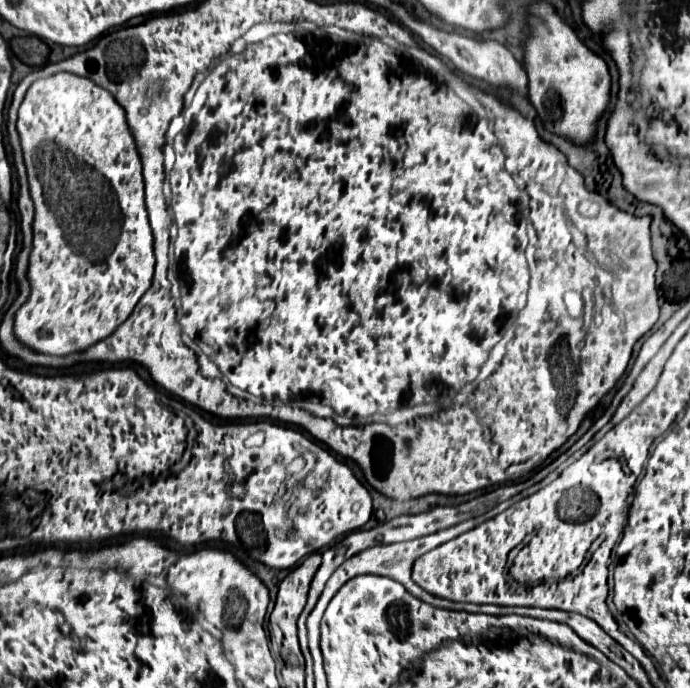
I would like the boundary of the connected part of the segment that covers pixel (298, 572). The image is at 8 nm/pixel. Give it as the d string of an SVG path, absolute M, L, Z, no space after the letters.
M310 554L300 562L298 568L294 568L280 584L276 606L270 614L270 620L276 622L284 632L284 654L300 654L298 646L298 634L296 634L296 620L306 604L306 594L310 588L310 582L320 566L322 556Z

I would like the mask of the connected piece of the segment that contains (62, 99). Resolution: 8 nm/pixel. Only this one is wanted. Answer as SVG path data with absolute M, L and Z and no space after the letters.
M60 72L52 74L48 78L38 78L26 92L20 110L18 110L18 122L16 130L20 134L20 144L22 144L22 154L24 154L24 164L26 164L26 174L28 174L28 184L30 184L30 196L34 202L34 224L32 224L32 252L28 260L28 282L30 282L30 296L22 308L18 308L16 318L14 318L14 338L42 354L50 356L68 356L72 352L82 352L96 344L98 340L104 340L110 336L134 310L142 294L150 288L152 284L152 274L154 274L154 238L152 230L148 224L148 212L144 204L144 180L142 180L142 162L138 156L138 150L134 146L134 138L128 130L126 124L126 114L116 104L114 96L94 84L90 78L80 78L70 72Z

